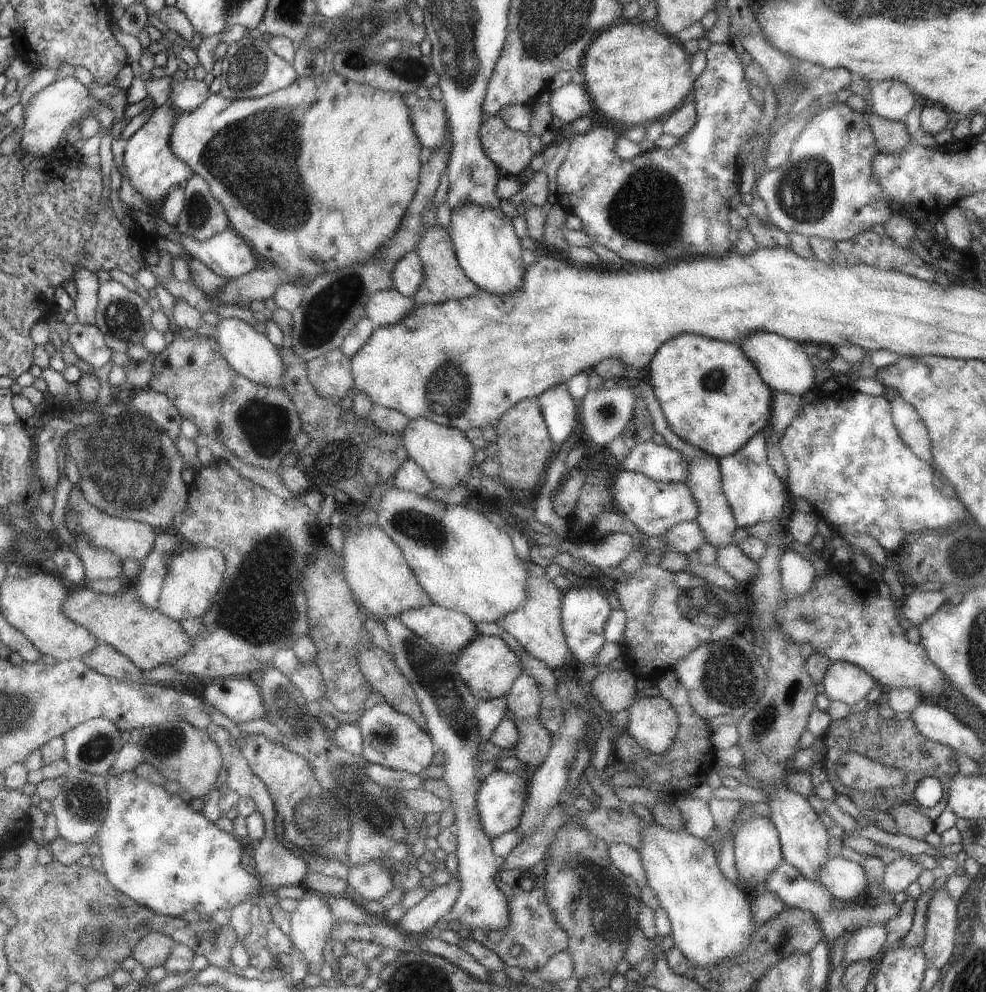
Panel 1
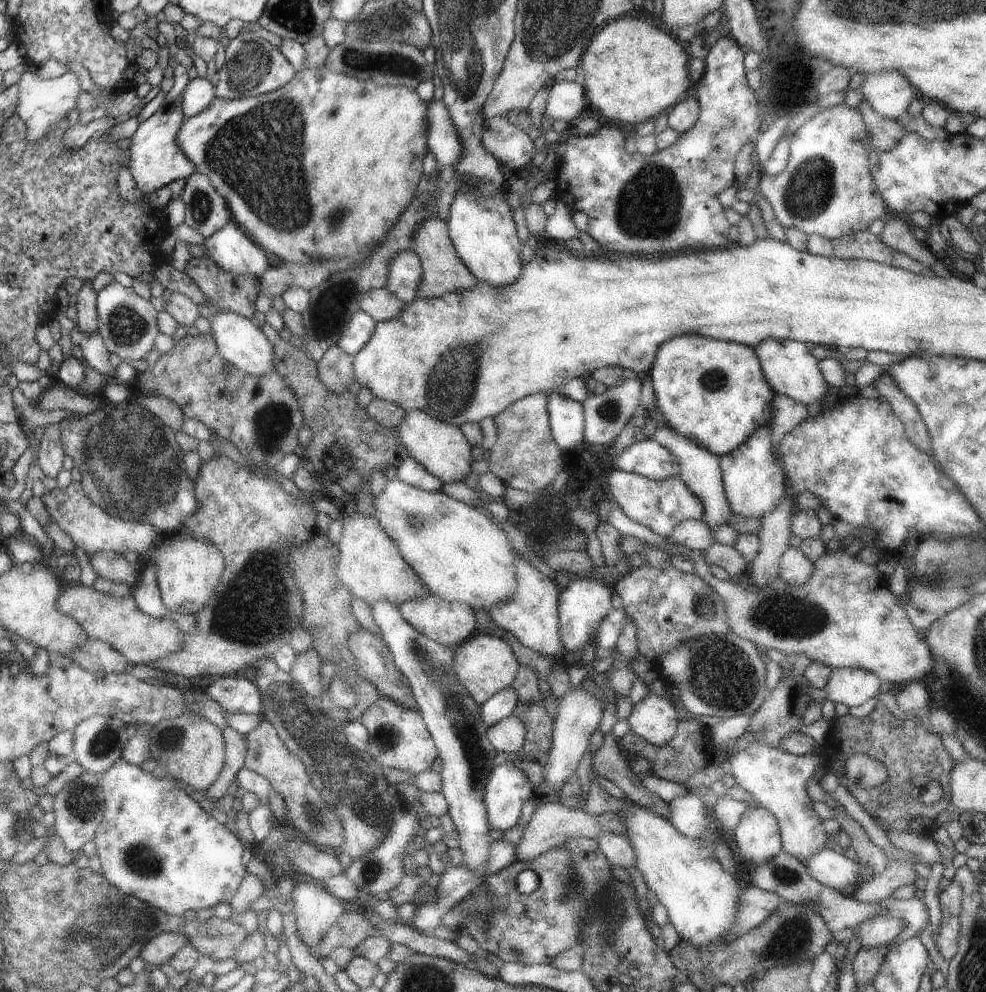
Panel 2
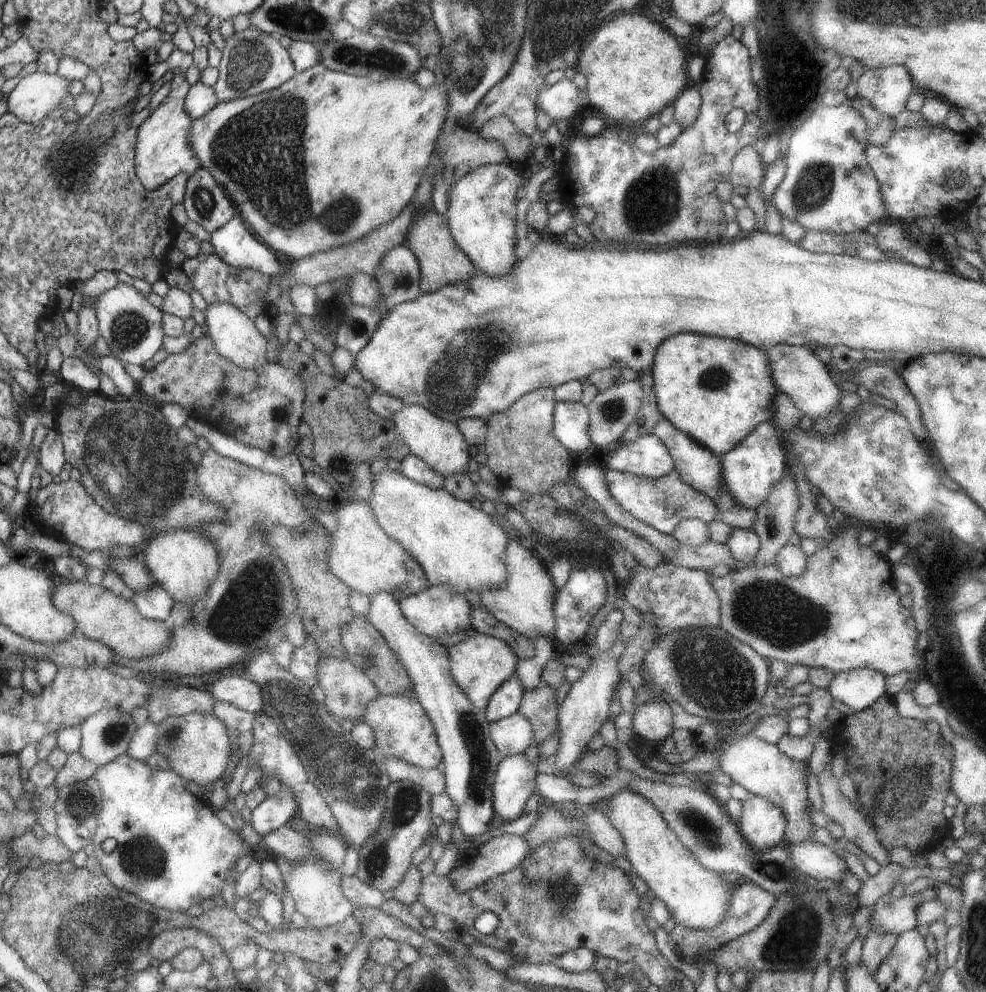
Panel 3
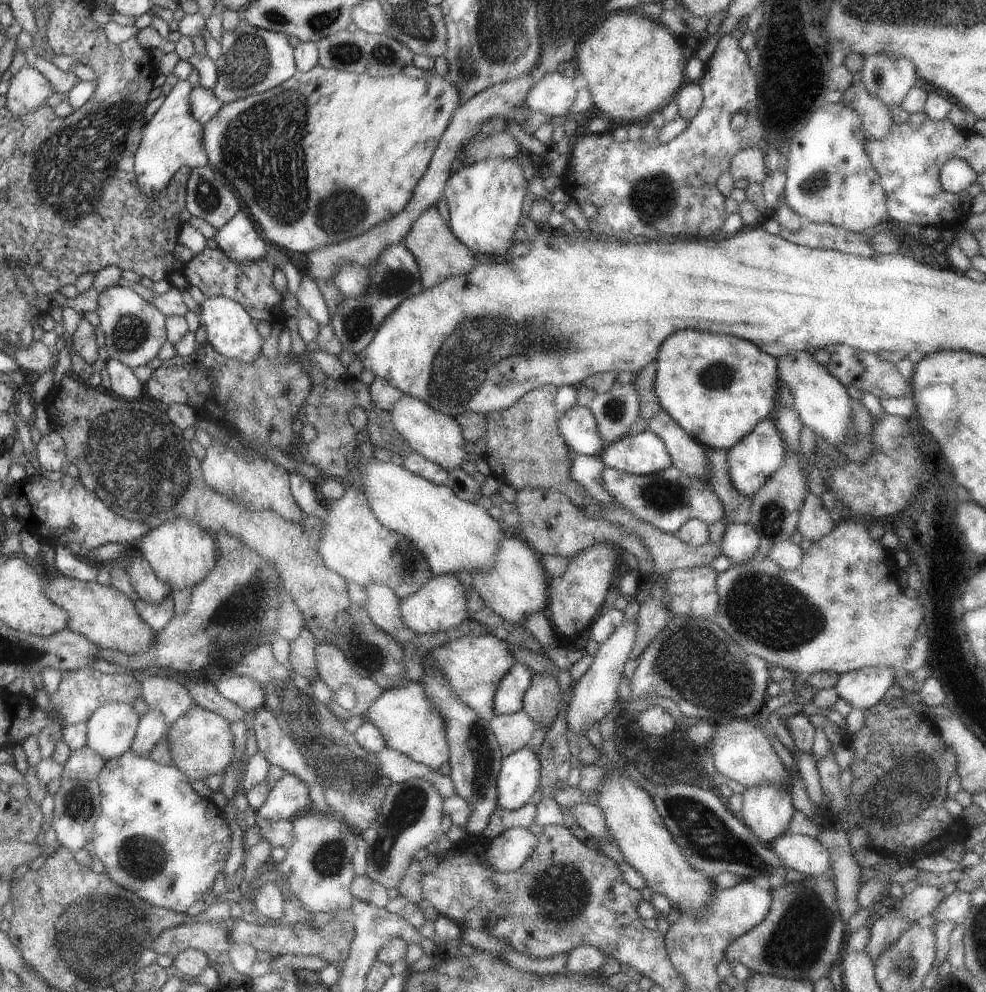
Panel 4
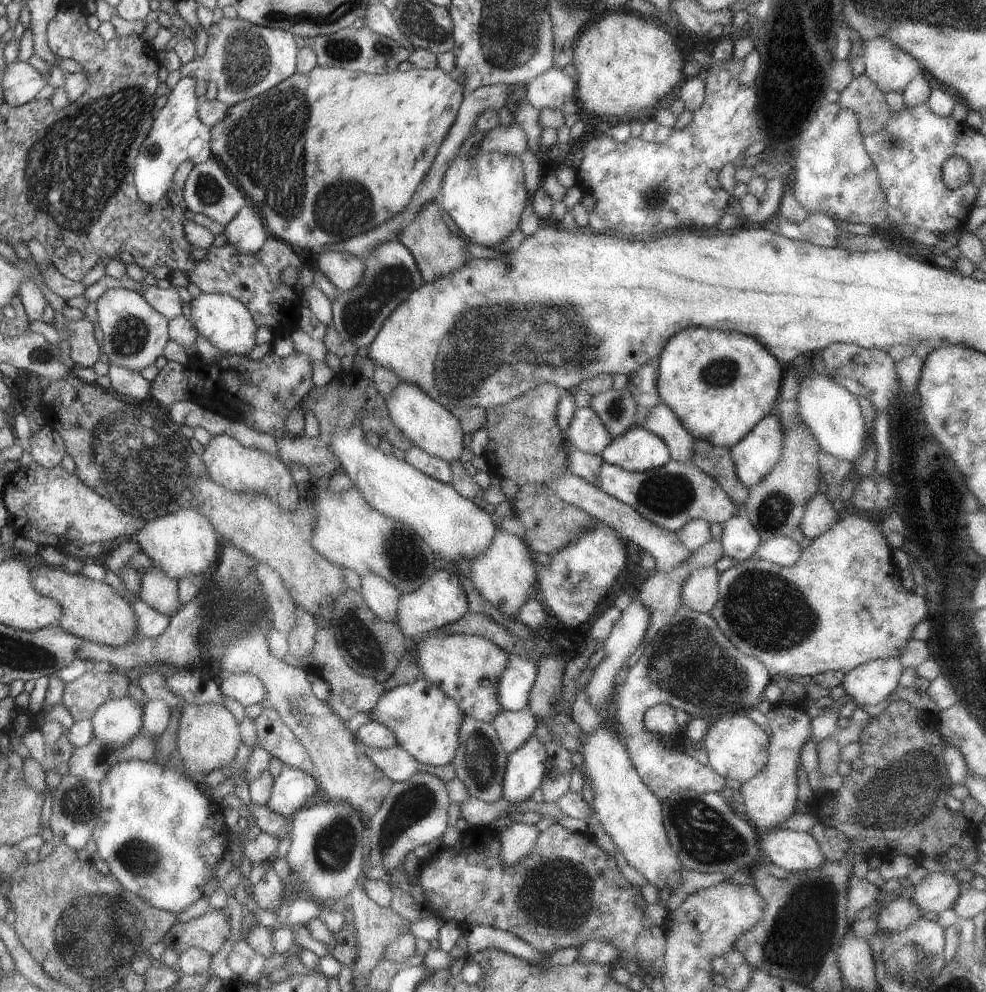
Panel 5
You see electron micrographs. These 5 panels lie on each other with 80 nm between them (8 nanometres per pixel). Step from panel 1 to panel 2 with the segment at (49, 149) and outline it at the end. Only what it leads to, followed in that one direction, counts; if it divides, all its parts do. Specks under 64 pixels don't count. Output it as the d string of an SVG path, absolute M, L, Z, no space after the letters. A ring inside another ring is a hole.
M25 72L22 74L19 82L10 96L18 99L16 115L28 130L28 140L34 142L38 138L42 138L42 134L50 132L56 128L56 124L60 118L67 118L70 110L74 110L77 106L78 96L80 96L82 88L80 82L73 72L68 72L60 76L60 78L40 78L39 74Z

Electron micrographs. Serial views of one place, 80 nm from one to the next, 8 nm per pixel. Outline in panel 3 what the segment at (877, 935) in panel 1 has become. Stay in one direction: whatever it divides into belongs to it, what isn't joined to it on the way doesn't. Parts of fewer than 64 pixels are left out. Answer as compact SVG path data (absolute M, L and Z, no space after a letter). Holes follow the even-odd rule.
M905 895L897 898L886 896L869 909L868 920L872 931L882 931L900 936L917 926L917 908L923 903L920 898Z

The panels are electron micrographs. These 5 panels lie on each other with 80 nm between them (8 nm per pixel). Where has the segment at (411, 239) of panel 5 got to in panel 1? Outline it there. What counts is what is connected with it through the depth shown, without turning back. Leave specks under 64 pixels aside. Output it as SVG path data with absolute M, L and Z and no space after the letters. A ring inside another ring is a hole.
M430 225L426 231L421 231L419 243L415 252L424 262L425 284L422 284L417 295L413 297L415 304L442 304L446 300L461 300L478 294L478 286L470 280L465 270L461 268L452 248L453 240L450 240L446 230L440 230L436 225Z

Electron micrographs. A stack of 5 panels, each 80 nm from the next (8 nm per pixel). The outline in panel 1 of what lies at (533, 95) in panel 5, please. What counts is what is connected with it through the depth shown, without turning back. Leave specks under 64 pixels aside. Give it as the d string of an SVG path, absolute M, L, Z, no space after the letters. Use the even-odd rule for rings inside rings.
M572 81L551 92L547 104L550 106L551 114L563 120L566 125L581 117L590 116L593 107L584 86Z

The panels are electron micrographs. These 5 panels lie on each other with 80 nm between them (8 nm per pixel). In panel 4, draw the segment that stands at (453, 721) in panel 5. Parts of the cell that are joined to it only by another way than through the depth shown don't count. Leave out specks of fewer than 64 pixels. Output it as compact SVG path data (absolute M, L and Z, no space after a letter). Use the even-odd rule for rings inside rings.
M410 681L401 687L384 690L368 707L364 719L380 730L386 748L401 752L417 763L438 769L449 760L449 742L446 740L445 719L427 699L425 687L421 682Z

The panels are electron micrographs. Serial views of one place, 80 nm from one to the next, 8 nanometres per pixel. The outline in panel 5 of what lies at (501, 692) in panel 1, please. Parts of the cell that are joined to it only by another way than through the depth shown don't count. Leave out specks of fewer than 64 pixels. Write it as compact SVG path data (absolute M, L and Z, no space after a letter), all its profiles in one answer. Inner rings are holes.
M465 634L422 636L417 642L416 654L423 675L458 702L464 714L482 722L494 720L503 709L498 690L510 654L486 637Z

